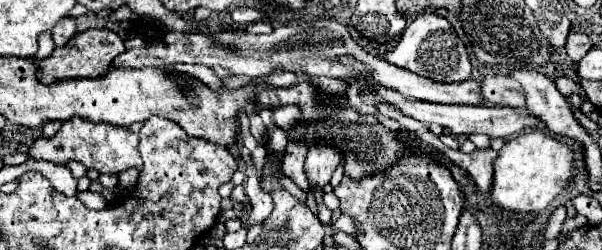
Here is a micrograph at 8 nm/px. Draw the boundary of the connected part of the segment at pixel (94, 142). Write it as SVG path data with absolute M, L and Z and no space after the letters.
M72 118L62 124L58 134L48 140L48 138L38 138L34 146L30 148L30 154L36 160L52 160L56 164L66 164L68 160L80 160L86 168L96 168L98 172L110 172L118 174L130 166L142 168L142 158L138 154L134 136L118 136L116 138L116 126L112 124L92 124L84 122L82 118Z

